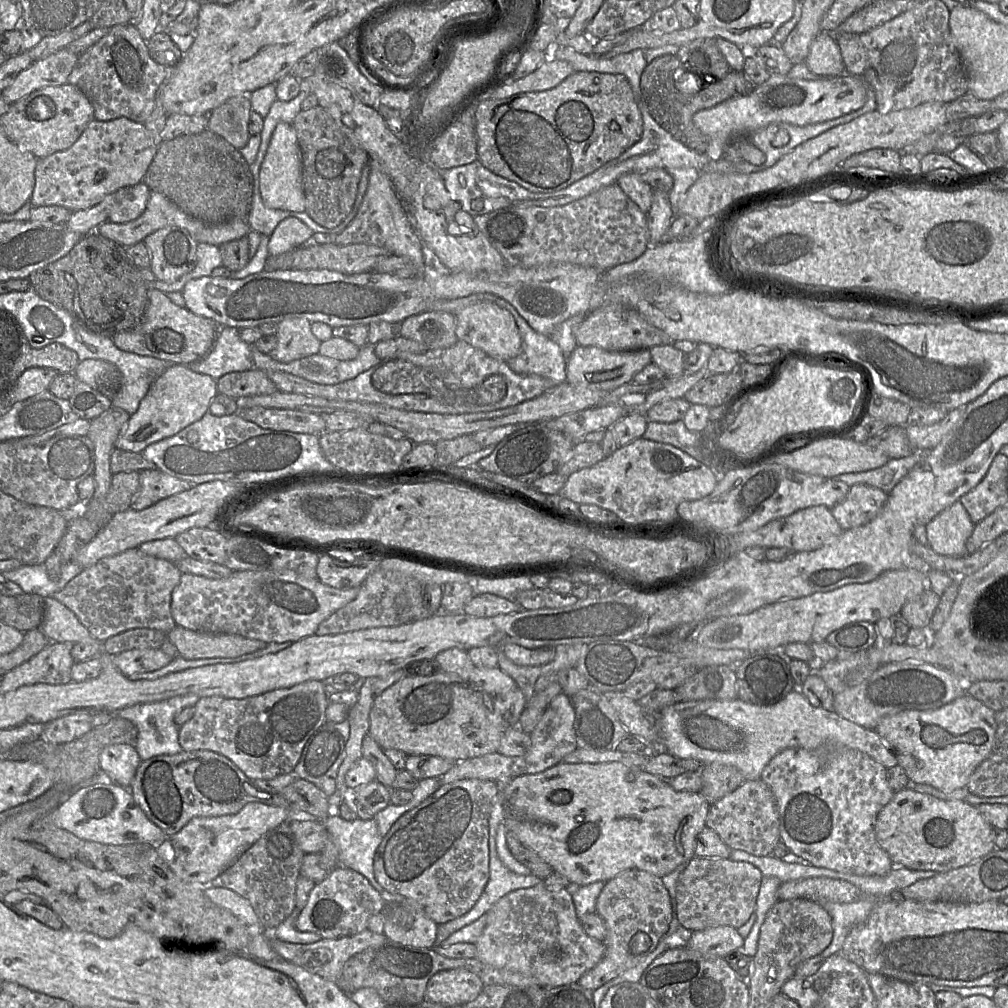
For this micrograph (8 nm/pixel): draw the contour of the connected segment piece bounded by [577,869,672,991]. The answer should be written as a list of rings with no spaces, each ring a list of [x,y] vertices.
[[[629,869],[606,882],[597,900],[596,913],[605,921],[608,931],[607,937],[603,942],[606,949],[605,954],[599,963],[594,968],[588,970],[577,982],[583,988],[591,991],[620,976],[626,970],[635,967],[656,949],[658,943],[670,928],[672,903],[661,877],[644,870]]]

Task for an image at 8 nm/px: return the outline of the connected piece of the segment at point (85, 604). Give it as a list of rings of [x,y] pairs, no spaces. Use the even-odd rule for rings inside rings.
[[[139,547],[131,548],[81,569],[51,597],[72,610],[99,641],[136,628],[168,633],[176,627],[171,614],[171,599],[181,574],[175,563],[146,555]]]

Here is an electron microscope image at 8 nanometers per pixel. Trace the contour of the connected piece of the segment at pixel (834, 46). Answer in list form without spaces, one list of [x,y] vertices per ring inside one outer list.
[[[821,31],[813,40],[805,64],[817,75],[836,77],[846,73],[838,43],[829,32]]]

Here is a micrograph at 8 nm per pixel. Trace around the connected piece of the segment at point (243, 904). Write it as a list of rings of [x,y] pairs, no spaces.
[[[206,886],[204,893],[214,904],[230,911],[242,921],[250,929],[252,936],[263,933],[259,919],[247,899],[221,887]]]

